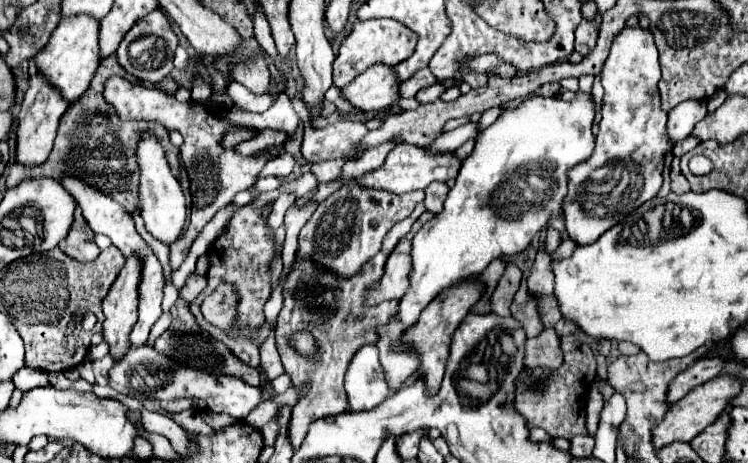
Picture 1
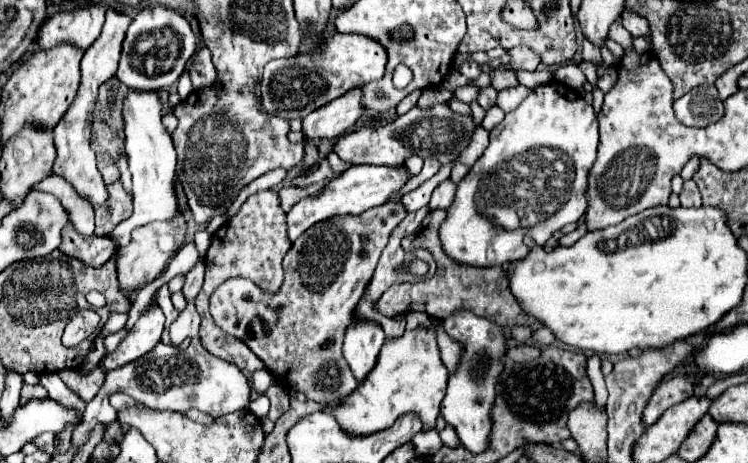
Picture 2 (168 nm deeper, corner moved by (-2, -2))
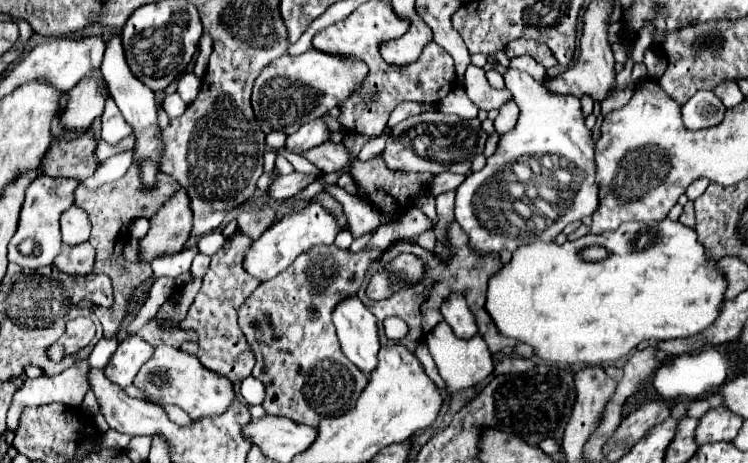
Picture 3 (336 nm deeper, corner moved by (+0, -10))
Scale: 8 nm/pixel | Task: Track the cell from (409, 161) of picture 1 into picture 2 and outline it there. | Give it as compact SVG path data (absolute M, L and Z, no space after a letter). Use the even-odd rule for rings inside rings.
M353 165L349 171L339 175L337 179L329 181L319 195L307 197L297 201L289 213L285 213L287 219L287 237L293 243L303 231L307 231L311 225L319 221L327 221L335 215L361 215L371 207L383 205L385 199L399 191L409 181L409 171L395 171L393 167L379 167L379 165Z

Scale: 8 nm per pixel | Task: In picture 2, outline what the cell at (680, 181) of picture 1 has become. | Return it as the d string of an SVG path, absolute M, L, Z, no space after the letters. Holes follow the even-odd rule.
M685 181L679 199L681 199L681 207L701 207L701 195L695 181Z

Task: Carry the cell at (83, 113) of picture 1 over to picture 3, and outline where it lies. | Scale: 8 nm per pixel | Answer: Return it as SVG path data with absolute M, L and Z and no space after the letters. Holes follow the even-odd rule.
M93 131L81 135L81 139L53 139L51 149L43 157L41 165L45 175L51 177L93 177L99 169L99 163L95 161L95 149L99 139L93 135Z

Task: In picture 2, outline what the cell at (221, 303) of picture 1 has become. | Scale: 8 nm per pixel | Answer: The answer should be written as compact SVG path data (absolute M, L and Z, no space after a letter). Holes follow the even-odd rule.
M387 203L381 207L373 207L357 217L335 217L327 219L327 223L317 223L309 227L289 249L283 259L285 279L277 293L267 293L255 283L247 279L229 279L223 283L215 295L211 295L211 315L223 331L229 335L241 337L243 343L265 363L265 369L279 381L283 387L295 387L307 399L317 403L337 403L339 395L349 395L357 389L357 379L353 377L343 353L343 335L347 325L351 323L351 315L365 293L367 281L373 277L375 265L379 261L381 251L385 249L391 231L403 221L405 209L401 203Z

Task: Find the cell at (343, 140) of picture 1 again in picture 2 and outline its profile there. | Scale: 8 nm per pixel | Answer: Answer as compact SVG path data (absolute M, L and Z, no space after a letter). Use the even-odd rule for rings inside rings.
M431 105L427 109L413 107L405 115L397 117L391 123L369 123L361 129L355 129L339 139L333 151L343 159L355 165L369 163L369 165L387 165L403 169L409 155L419 155L423 159L433 157L439 163L455 161L461 151L471 143L473 131L477 129L471 115L459 115L449 109L449 105Z

